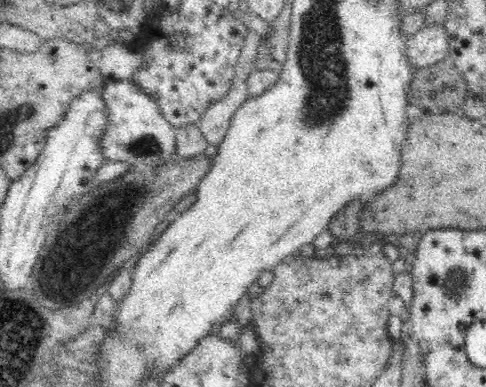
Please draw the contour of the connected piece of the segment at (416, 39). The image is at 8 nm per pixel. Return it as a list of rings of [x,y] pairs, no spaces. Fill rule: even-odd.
[[[441,23],[418,30],[408,40],[406,52],[414,71],[447,60],[449,50],[448,33]]]

